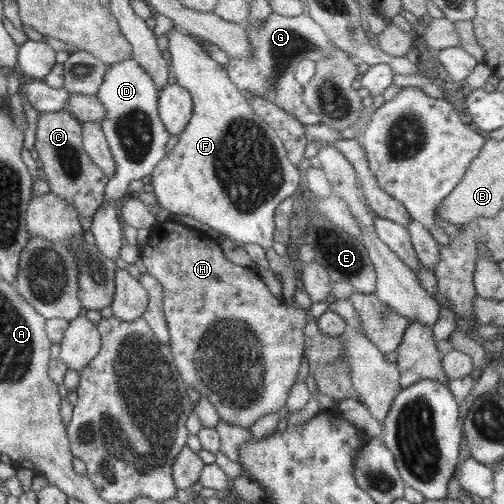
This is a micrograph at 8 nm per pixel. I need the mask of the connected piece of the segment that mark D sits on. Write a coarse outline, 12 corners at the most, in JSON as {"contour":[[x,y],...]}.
{"contour":[[133,59],[95,95],[117,169],[102,204],[125,199],[167,155],[159,93]]}

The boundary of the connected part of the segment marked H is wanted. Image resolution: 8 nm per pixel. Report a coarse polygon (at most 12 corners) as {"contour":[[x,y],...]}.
{"contour":[[219,241],[141,245],[186,386],[221,421],[279,414],[308,311]]}

